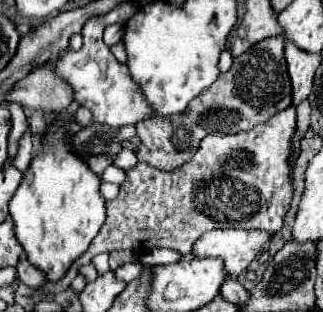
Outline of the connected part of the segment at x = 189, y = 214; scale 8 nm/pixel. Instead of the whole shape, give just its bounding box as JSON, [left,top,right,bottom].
[42,109,296,295]

